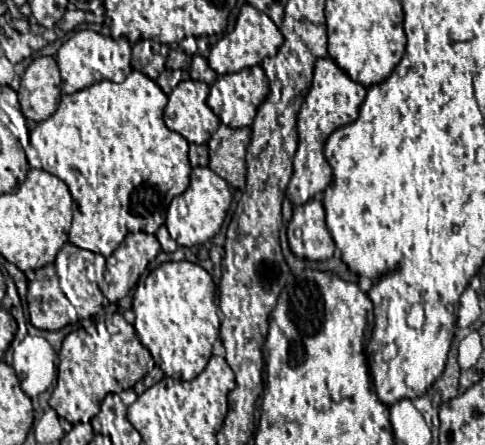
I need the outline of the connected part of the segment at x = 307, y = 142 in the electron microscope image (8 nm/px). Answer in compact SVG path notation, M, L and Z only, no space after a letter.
M330 57L316 61L312 89L298 113L298 149L292 157L294 173L286 189L286 197L292 201L292 205L304 205L304 201L310 201L330 185L332 169L324 159L324 141L338 127L356 121L364 97L366 89L360 83L354 83Z

